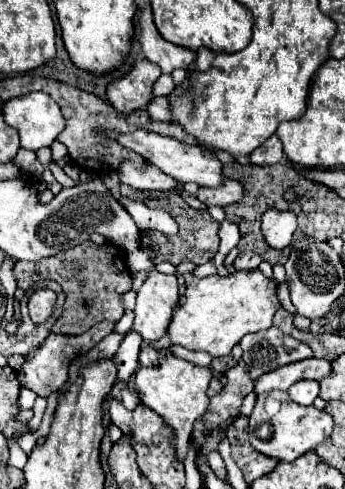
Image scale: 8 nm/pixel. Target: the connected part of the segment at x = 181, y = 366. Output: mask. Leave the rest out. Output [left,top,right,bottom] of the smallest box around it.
[135,348,213,456]

